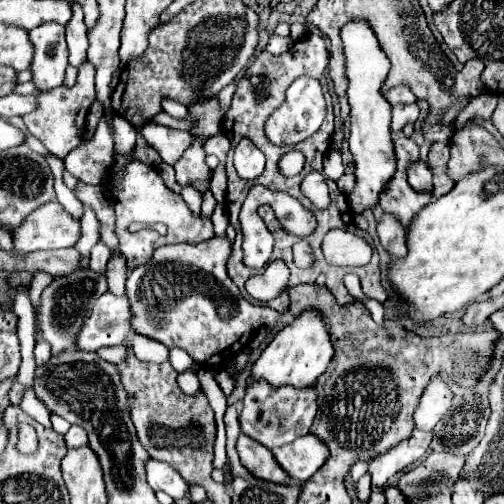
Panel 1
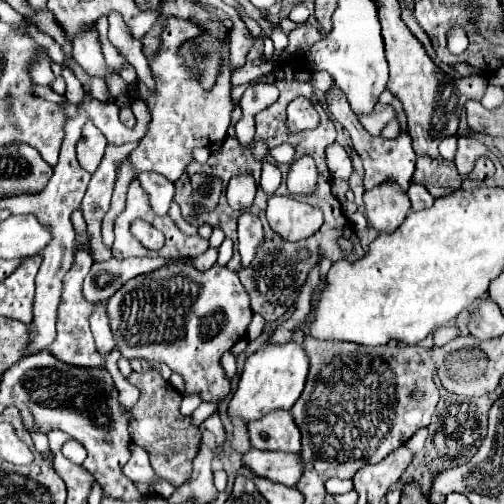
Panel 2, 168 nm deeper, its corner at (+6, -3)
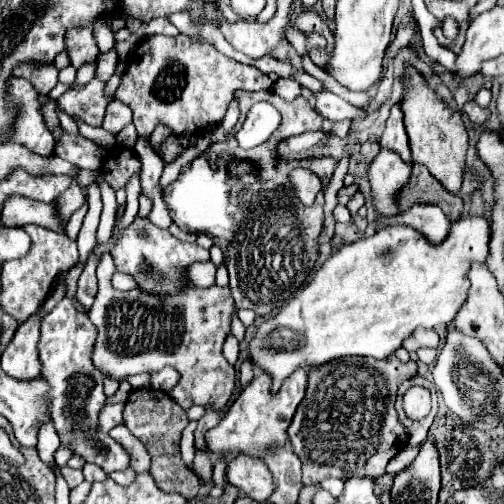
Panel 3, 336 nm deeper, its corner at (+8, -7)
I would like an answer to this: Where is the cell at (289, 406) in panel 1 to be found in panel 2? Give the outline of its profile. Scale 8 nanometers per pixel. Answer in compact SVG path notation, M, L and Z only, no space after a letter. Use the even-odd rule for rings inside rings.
M290 410L268 412L262 416L262 420L248 424L248 434L252 448L300 452L300 432Z

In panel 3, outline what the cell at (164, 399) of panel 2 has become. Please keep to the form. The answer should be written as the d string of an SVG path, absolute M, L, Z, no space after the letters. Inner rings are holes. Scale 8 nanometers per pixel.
M132 390L130 398L124 408L124 424L148 450L152 466L150 474L156 480L162 492L176 492L180 496L198 496L200 480L198 476L184 464L180 456L180 436L182 430L188 426L186 412L166 394L156 390Z

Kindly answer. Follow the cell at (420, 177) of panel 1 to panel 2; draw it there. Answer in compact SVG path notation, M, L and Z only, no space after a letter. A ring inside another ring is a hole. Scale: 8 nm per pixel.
M416 182L410 184L410 188L408 188L406 194L408 194L410 202L412 202L412 210L424 210L424 208L430 208L432 202L434 202L434 198L430 196L430 192L428 192L422 184L416 184Z

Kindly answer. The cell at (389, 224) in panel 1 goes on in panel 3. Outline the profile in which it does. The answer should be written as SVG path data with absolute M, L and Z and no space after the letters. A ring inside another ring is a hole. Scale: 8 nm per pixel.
M380 148L380 154L374 158L368 170L368 178L372 184L372 196L376 208L386 214L398 214L396 192L400 192L410 180L412 164L404 162L396 152L390 148Z

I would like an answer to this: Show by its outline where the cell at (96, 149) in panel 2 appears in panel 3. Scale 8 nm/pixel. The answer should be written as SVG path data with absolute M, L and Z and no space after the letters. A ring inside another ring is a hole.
M92 184L88 188L88 214L84 218L84 224L80 228L80 234L76 238L78 250L80 250L80 266L86 264L92 248L96 246L96 230L98 230L98 222L100 222L100 212L102 212L102 200L100 200L100 190L96 188L96 184Z

